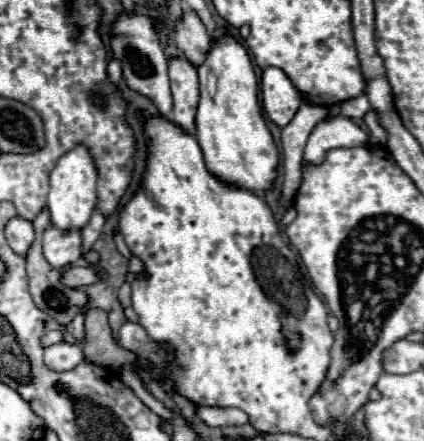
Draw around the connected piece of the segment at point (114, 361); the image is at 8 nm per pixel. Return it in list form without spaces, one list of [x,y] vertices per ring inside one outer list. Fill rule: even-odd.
[[[87,309],[85,311],[85,343],[83,343],[85,359],[111,367],[119,371],[127,363],[135,363],[135,357],[121,349],[113,337],[107,323],[107,313],[103,309]]]

